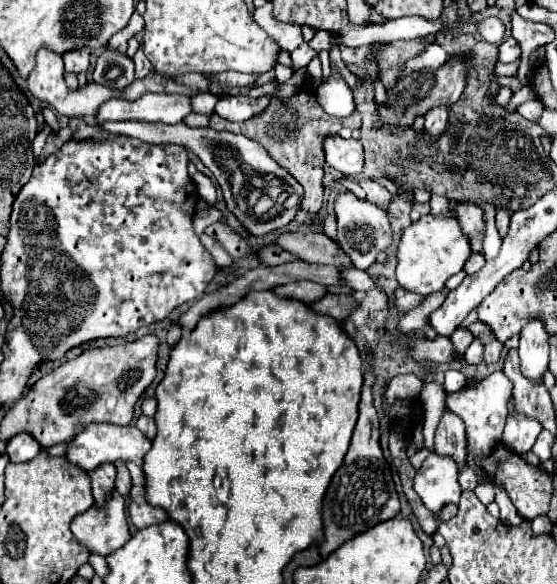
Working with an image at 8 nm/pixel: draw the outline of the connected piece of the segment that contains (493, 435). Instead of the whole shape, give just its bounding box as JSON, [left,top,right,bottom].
[447,370,513,484]

